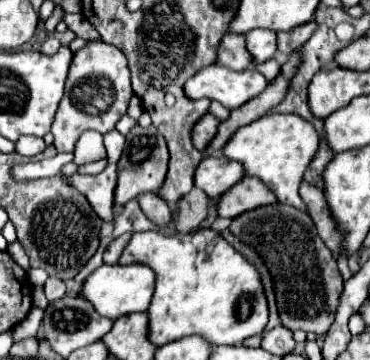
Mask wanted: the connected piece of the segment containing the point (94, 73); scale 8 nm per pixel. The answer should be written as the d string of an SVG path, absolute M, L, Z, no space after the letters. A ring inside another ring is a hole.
M89 42L85 48L75 52L65 82L65 96L51 126L57 152L73 152L77 138L85 130L95 130L99 134L111 132L119 118L127 114L131 96L133 90L127 58L119 48L105 42Z

